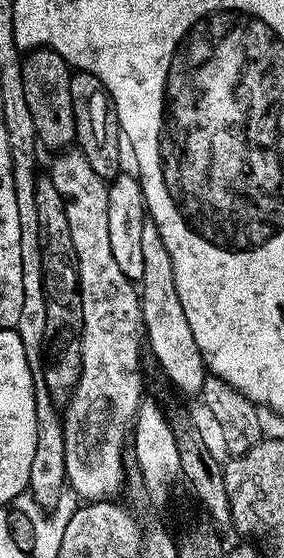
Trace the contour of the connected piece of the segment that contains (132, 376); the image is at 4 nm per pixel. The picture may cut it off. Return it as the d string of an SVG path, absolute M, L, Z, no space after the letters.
M63 150L51 164L49 175L53 186L57 186L57 194L61 194L65 206L65 218L69 218L69 235L73 238L73 250L77 250L77 270L79 271L79 293L81 294L81 306L83 307L83 337L81 338L81 374L75 383L75 389L71 392L71 399L67 401L61 412L63 422L63 441L65 442L65 470L67 471L66 483L70 491L83 502L98 502L114 497L114 492L123 484L123 447L129 444L129 437L132 435L132 427L138 414L143 395L143 376L139 373L139 363L145 356L145 333L143 330L143 311L139 305L139 293L136 285L121 272L117 266L116 259L112 255L112 247L109 244L109 194L108 181L93 174L93 166L85 158L85 154L78 150Z

